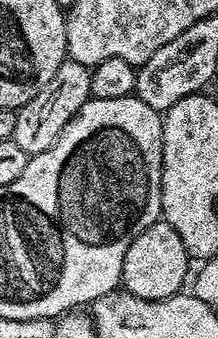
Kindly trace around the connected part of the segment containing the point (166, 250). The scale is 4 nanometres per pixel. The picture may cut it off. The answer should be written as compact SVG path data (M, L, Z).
M158 222L147 226L127 246L127 258L123 258L123 270L121 271L121 284L124 291L131 293L139 298L148 300L166 300L172 296L178 295L181 288L186 287L185 275L190 275L189 264L191 257L183 246L183 238L175 234L175 230L170 224Z

